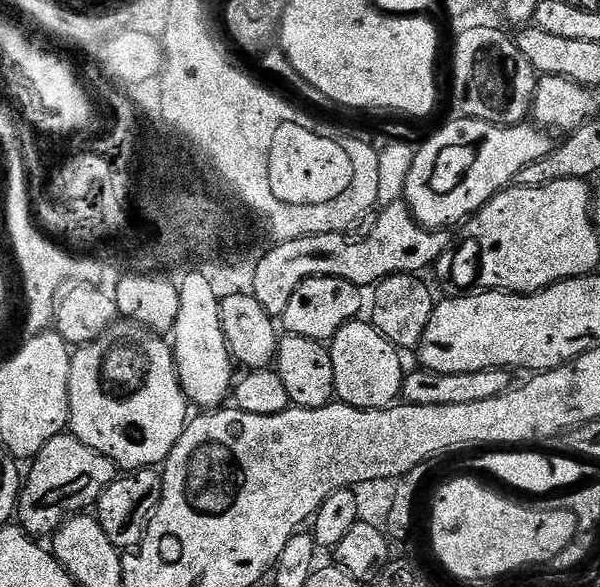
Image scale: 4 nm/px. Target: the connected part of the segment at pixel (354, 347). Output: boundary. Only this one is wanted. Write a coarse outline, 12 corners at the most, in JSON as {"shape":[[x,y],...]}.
{"shape":[[372,321],[328,343],[335,394],[364,410],[401,398],[402,351]]}

